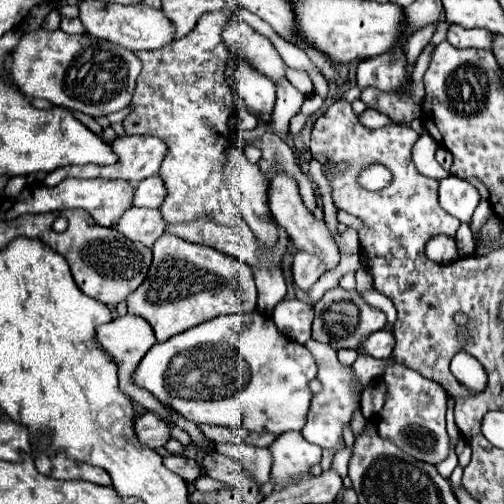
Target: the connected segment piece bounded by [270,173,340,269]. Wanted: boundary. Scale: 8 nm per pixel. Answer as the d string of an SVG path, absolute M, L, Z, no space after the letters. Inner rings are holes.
M280 173L280 175L274 175L272 181L270 181L270 211L272 211L272 217L276 219L276 223L280 227L286 229L288 237L292 239L294 247L296 249L304 249L306 253L312 253L316 257L320 257L320 261L324 261L326 269L334 269L340 261L340 255L338 255L338 247L326 227L326 223L320 223L314 219L314 215L306 209L300 193L298 193L298 185L292 177L286 177L286 173Z

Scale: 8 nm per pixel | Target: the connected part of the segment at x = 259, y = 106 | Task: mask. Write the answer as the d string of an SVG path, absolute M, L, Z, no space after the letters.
M244 57L236 61L234 85L236 93L244 99L252 113L272 113L276 101L276 83L270 77L264 77L264 73L254 69L252 65L248 65Z

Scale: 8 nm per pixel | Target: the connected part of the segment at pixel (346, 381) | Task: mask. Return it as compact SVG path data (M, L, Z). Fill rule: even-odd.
M314 339L306 341L308 351L314 355L316 363L318 363L318 381L322 383L322 391L318 395L314 395L310 411L308 411L308 423L304 425L302 433L304 437L314 443L320 445L324 449L336 447L340 437L342 437L342 429L344 425L348 425L352 421L352 413L358 409L360 401L358 401L358 387L354 383L354 375L350 367L344 367L338 357L336 351L330 345L318 343Z

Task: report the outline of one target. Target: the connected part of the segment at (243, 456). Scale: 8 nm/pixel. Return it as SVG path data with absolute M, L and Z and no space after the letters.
M248 443L240 445L220 445L216 447L222 455L228 455L236 461L240 461L246 471L258 481L258 483L266 483L268 475L270 475L270 467L272 467L272 453L270 449L262 449L262 447L254 447Z

